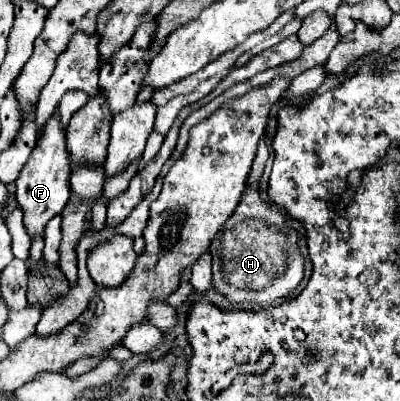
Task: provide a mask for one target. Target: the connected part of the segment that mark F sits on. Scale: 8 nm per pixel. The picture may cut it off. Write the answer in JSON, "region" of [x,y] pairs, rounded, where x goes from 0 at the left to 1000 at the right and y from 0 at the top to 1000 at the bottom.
{"region":[[[148,274],[133,279],[133,289],[118,299],[118,309],[108,314],[103,334],[93,339],[93,359],[78,379],[73,404],[58,414],[48,444],[43,444],[43,509],[58,519],[63,534],[63,569],[73,579],[78,594],[88,589],[108,589],[108,569],[113,559],[153,534],[153,524],[163,519],[168,499],[173,499],[173,439],[178,439],[178,389],[168,384],[168,339],[163,339],[163,319],[153,314],[153,294],[148,294]]]}

